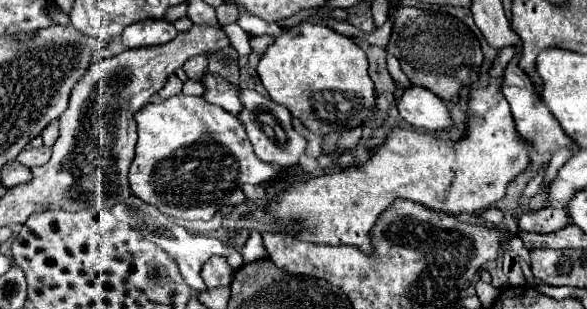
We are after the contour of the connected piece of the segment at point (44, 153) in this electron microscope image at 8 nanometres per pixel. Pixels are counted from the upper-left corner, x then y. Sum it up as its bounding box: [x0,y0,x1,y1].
[19,147,51,167]

